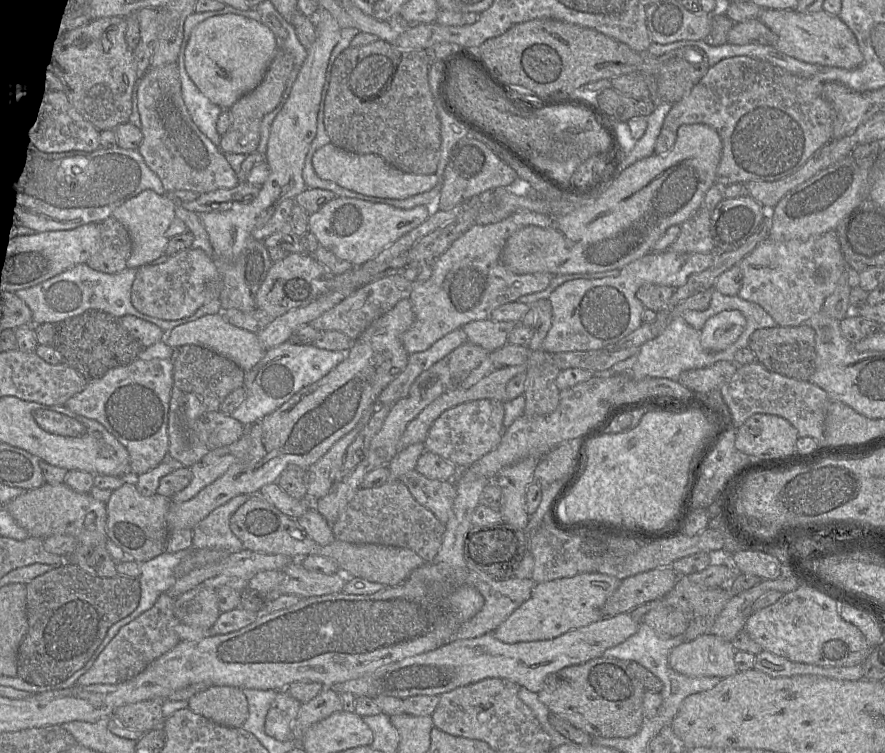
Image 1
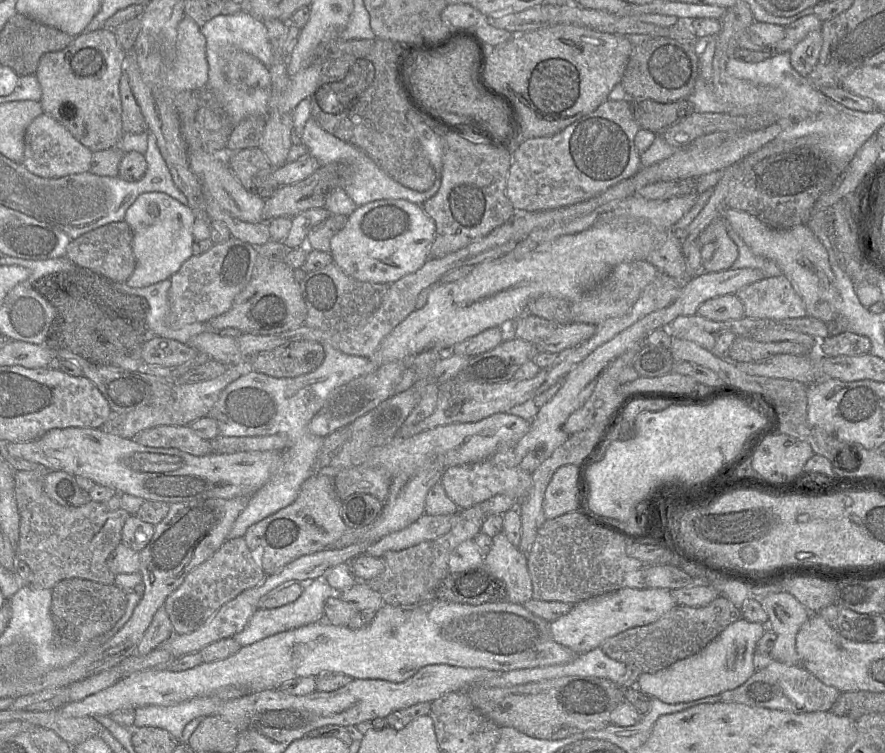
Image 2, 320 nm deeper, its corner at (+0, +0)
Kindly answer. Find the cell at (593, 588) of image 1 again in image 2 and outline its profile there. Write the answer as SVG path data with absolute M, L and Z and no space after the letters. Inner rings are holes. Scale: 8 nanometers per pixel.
M621 588L573 604L570 612L549 623L550 632L557 643L581 654L627 629L655 622L675 605L671 590L666 588Z

